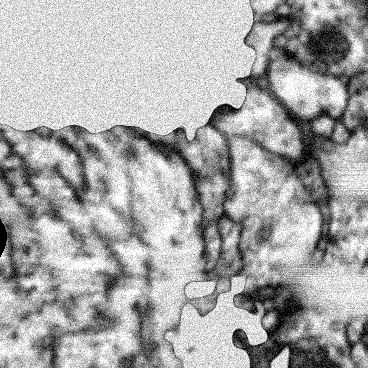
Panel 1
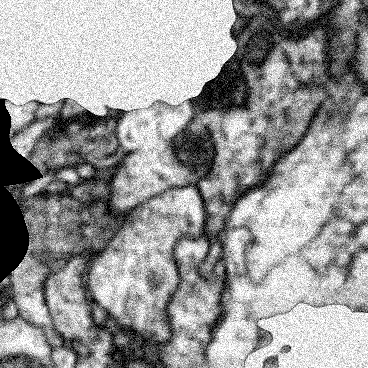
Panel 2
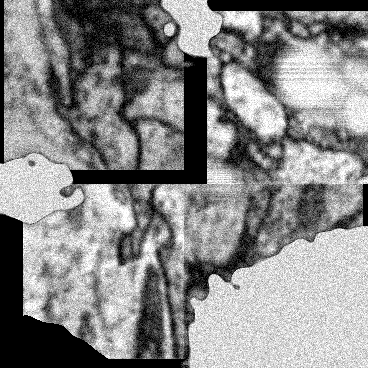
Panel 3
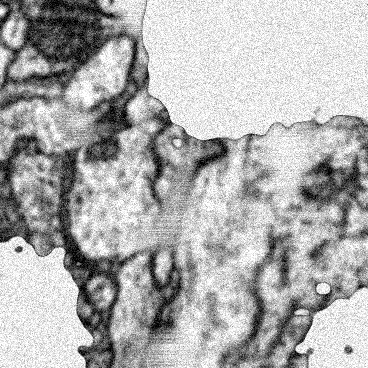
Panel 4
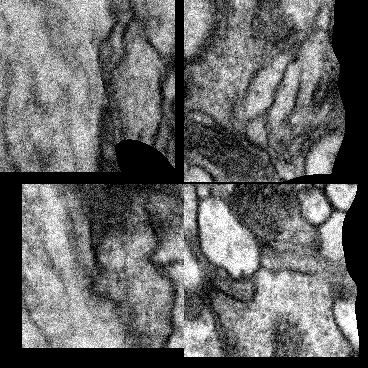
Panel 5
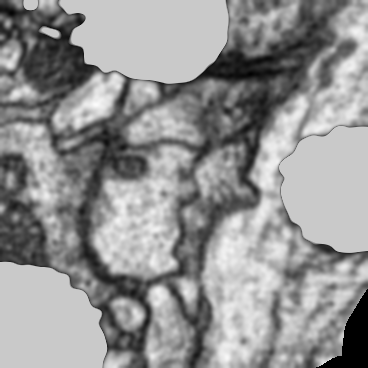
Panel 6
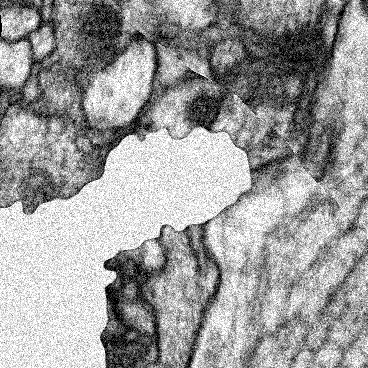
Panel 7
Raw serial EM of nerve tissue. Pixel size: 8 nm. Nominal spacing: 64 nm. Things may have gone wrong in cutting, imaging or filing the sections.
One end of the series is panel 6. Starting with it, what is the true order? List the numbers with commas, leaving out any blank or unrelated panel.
6, 4, 5, 3, 7, 1, 2

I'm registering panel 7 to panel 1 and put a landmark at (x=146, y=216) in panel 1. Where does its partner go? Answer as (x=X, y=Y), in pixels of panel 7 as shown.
(x=270, y=208)

